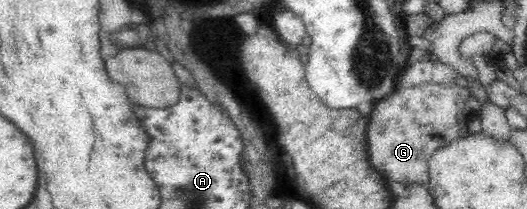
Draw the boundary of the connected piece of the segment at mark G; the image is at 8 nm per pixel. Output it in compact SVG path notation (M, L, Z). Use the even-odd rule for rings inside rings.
M425 84L421 87L410 87L407 90L395 88L390 95L374 102L373 105L373 115L367 131L371 167L387 182L397 181L405 189L409 185L420 185L431 193L428 159L440 147L449 145L454 139L465 135L468 132L469 123L479 116L481 107L482 105L475 98L475 93L469 93L459 85L443 87Z

